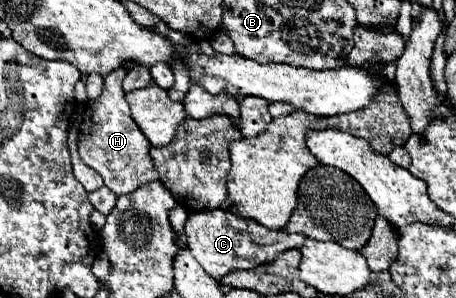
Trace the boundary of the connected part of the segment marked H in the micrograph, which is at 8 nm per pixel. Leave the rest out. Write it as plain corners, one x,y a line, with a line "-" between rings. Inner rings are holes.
119,68
119,72
111,72
111,76
105,78
105,88
99,96
99,100
89,102
85,120
79,130
79,156
81,160
93,168
105,182
105,186
115,192
117,196
135,192
137,188
159,180
159,172
155,170
155,164
151,160
151,144
139,132
139,126
131,118
129,104
125,100
123,92
123,78
129,72
129,68

